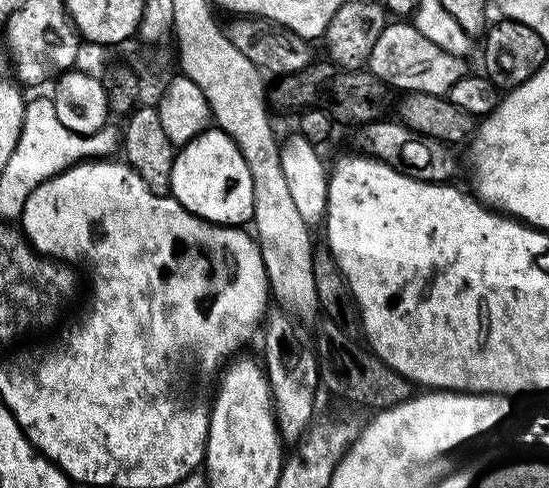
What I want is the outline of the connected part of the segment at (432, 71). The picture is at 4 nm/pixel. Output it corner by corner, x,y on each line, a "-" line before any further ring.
396,19
392,22
385,24
382,35
378,35
378,43
374,43
374,51
370,51
366,66
370,73
389,88
398,89
400,93
422,92
447,96
450,87
468,75
470,67
467,67
465,58
444,51
442,47
426,39
407,20

